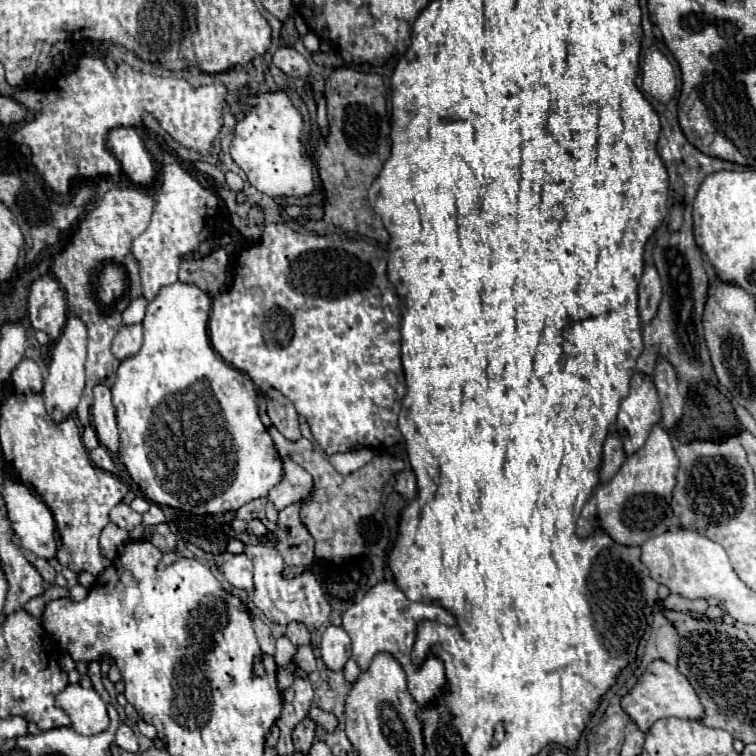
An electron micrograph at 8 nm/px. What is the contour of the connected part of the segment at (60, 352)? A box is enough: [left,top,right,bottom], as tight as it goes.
[43,316,87,422]

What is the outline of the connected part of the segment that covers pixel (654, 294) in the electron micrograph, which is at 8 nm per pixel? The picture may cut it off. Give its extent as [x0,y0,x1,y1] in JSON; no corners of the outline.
[639,266,663,324]

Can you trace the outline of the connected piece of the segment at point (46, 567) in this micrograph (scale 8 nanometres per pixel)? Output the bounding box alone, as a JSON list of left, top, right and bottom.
[33,558,55,584]

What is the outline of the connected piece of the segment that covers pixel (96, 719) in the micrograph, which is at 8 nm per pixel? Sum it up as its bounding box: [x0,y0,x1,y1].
[57,684,109,736]

